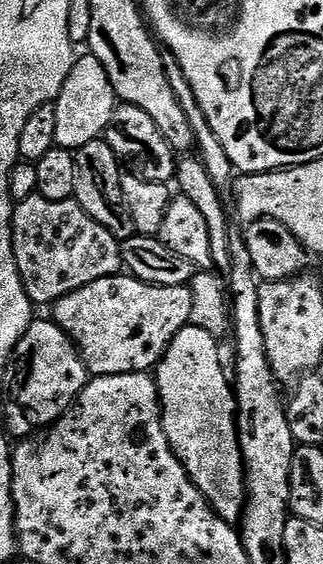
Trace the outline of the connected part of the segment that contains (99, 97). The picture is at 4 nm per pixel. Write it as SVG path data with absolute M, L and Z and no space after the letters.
M93 59L75 60L68 79L64 79L64 87L58 100L53 102L53 107L56 111L57 148L76 151L84 147L84 143L99 140L105 134L116 108L114 89L100 63Z

